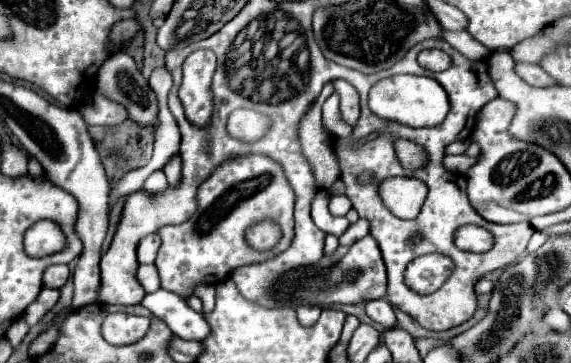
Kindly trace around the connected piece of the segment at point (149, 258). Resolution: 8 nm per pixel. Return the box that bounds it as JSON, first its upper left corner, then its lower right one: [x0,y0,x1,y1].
[138,234,160,264]

